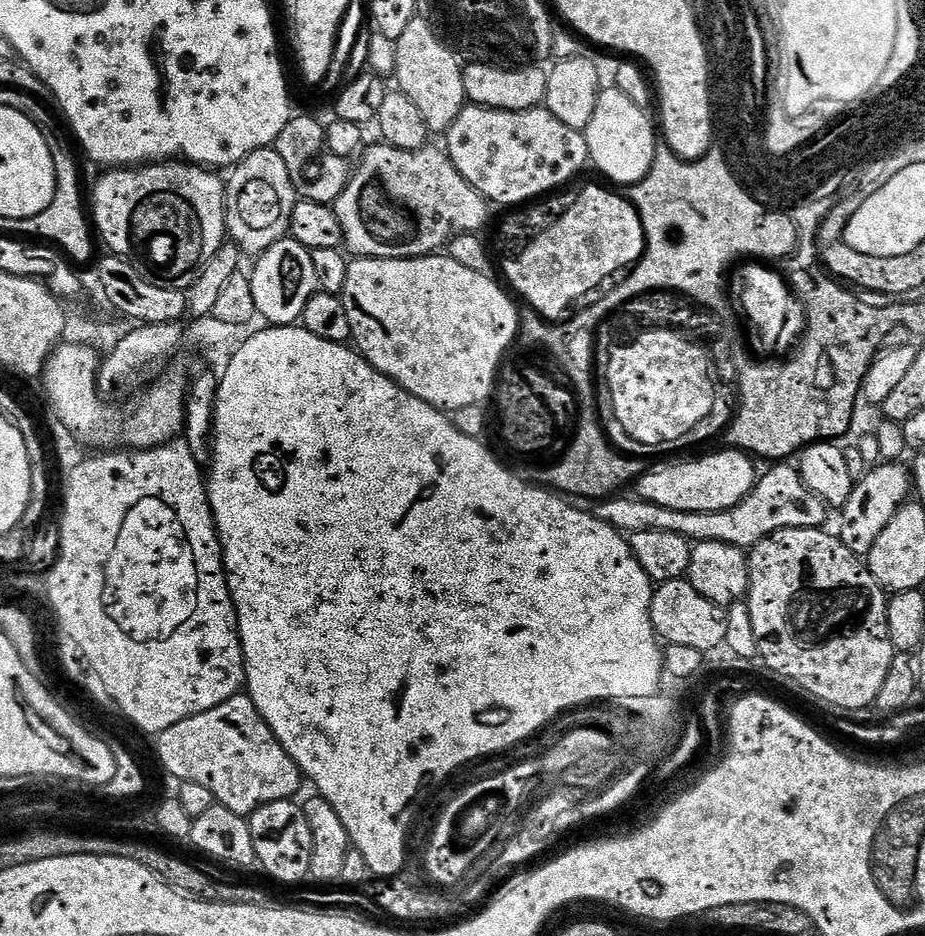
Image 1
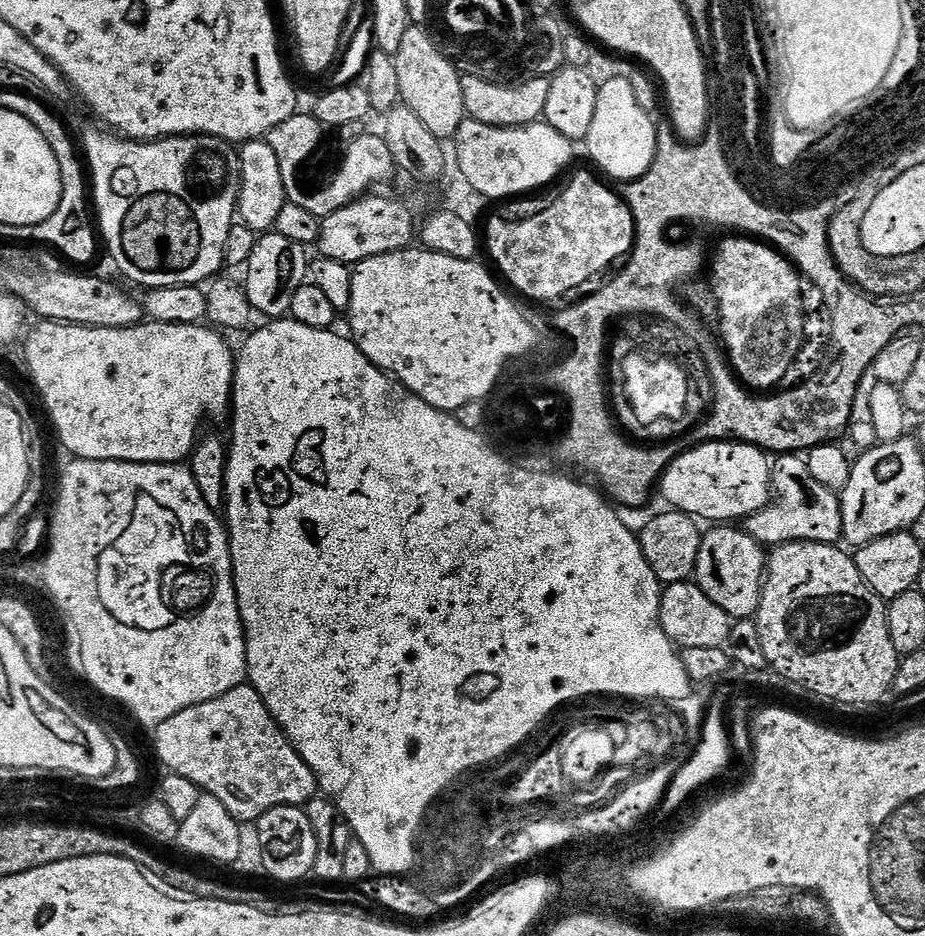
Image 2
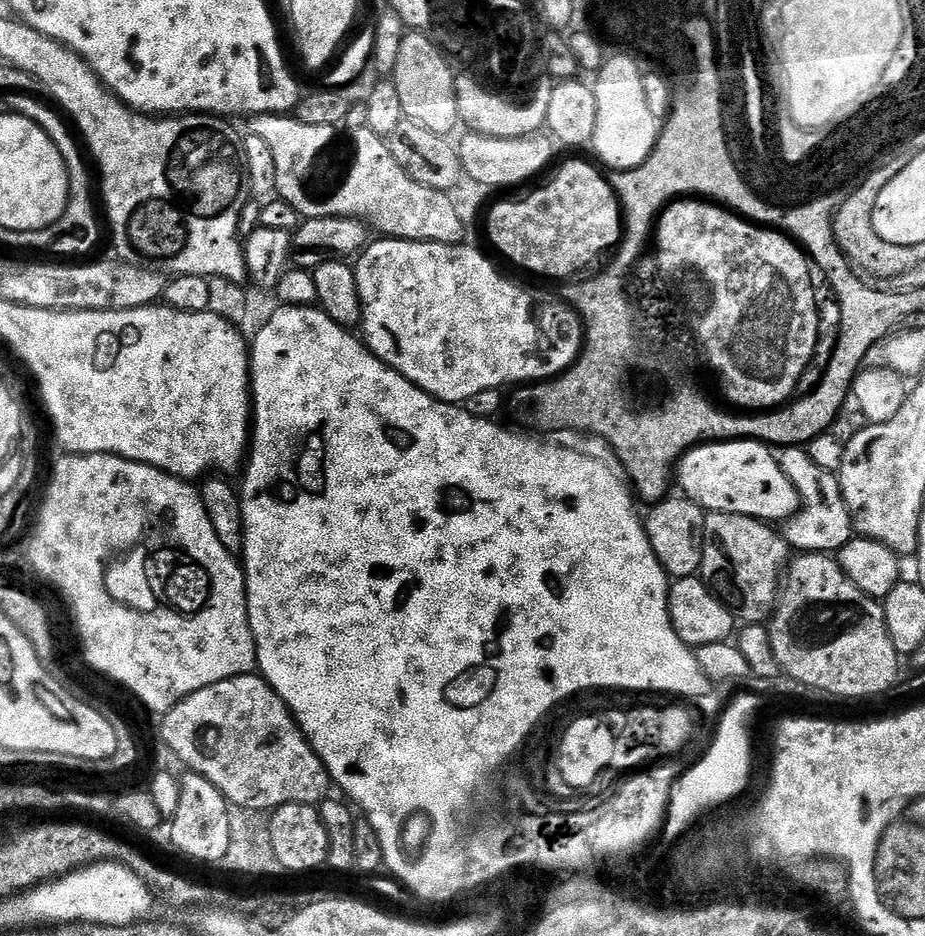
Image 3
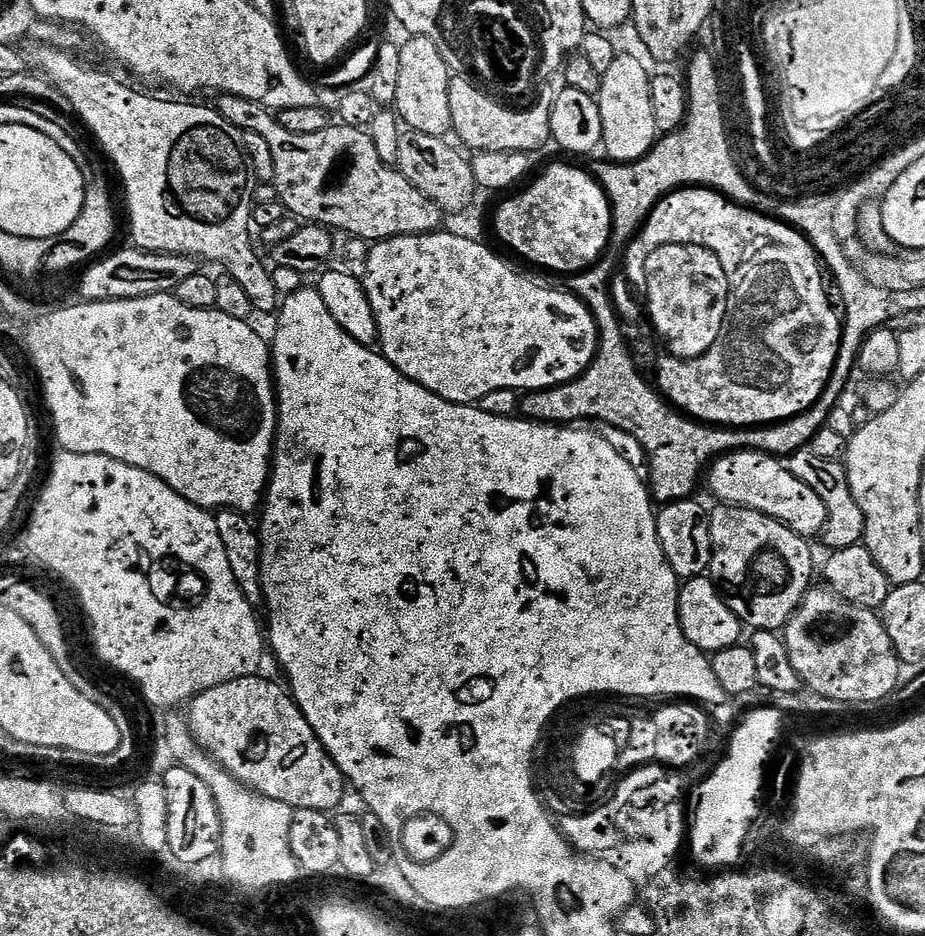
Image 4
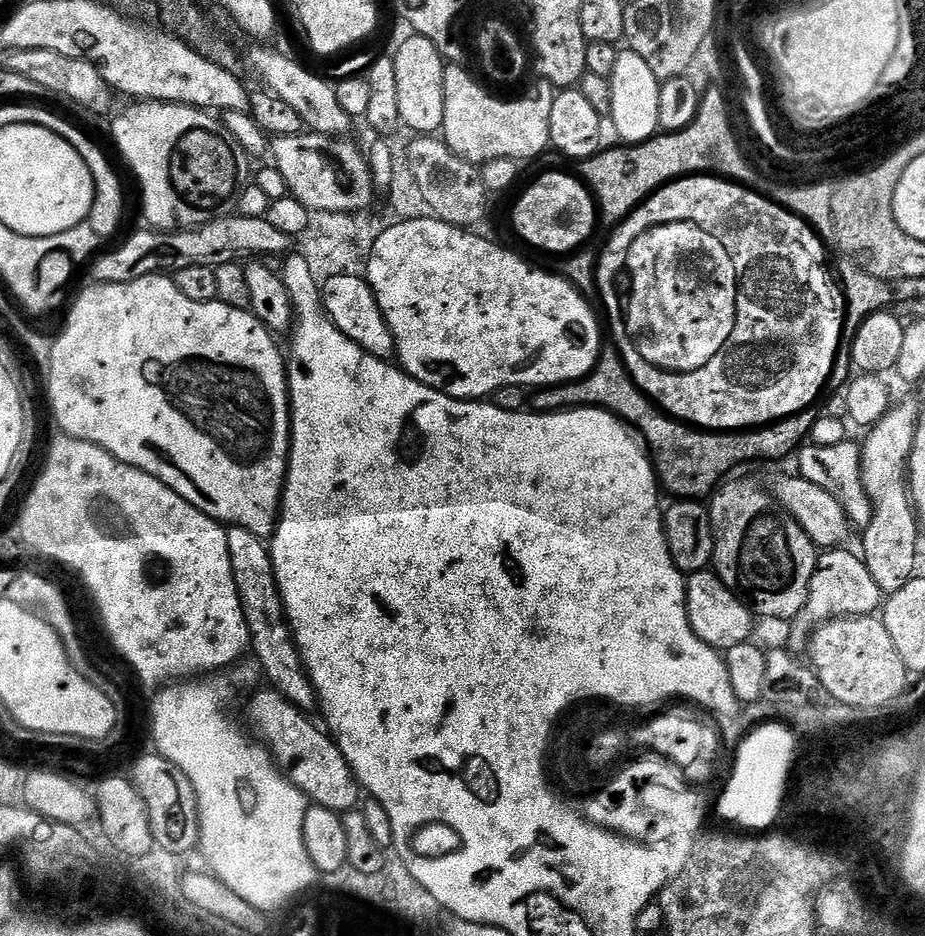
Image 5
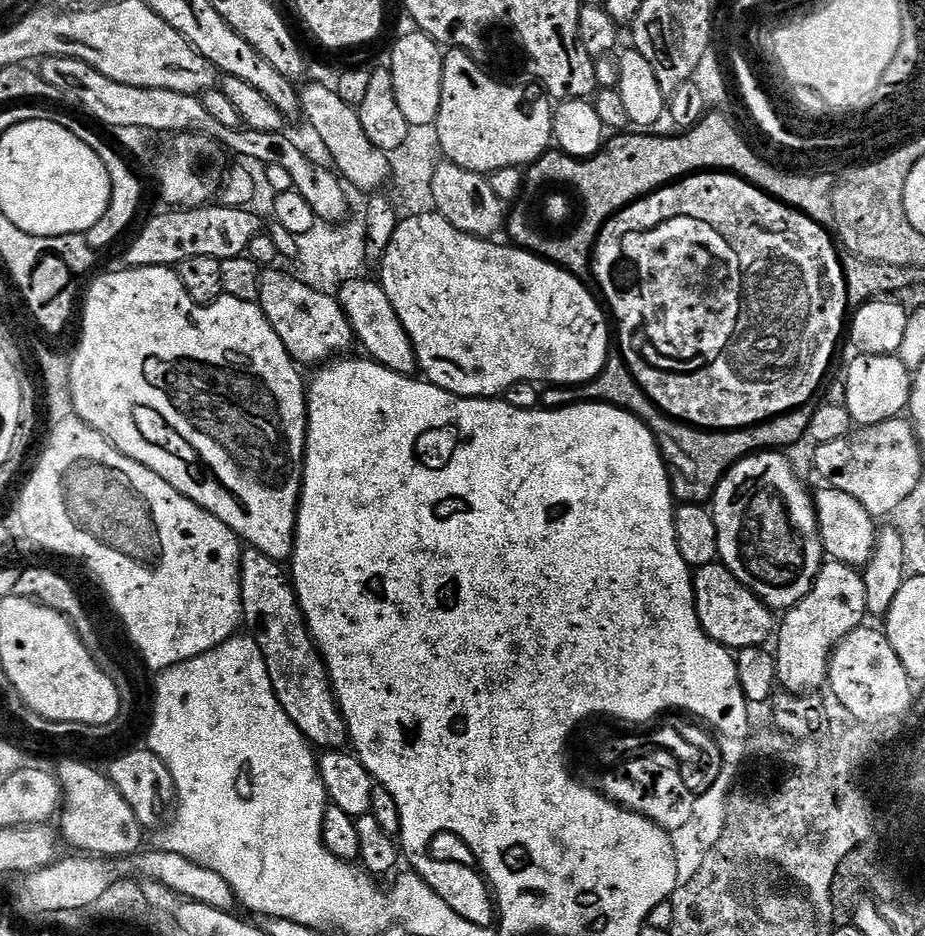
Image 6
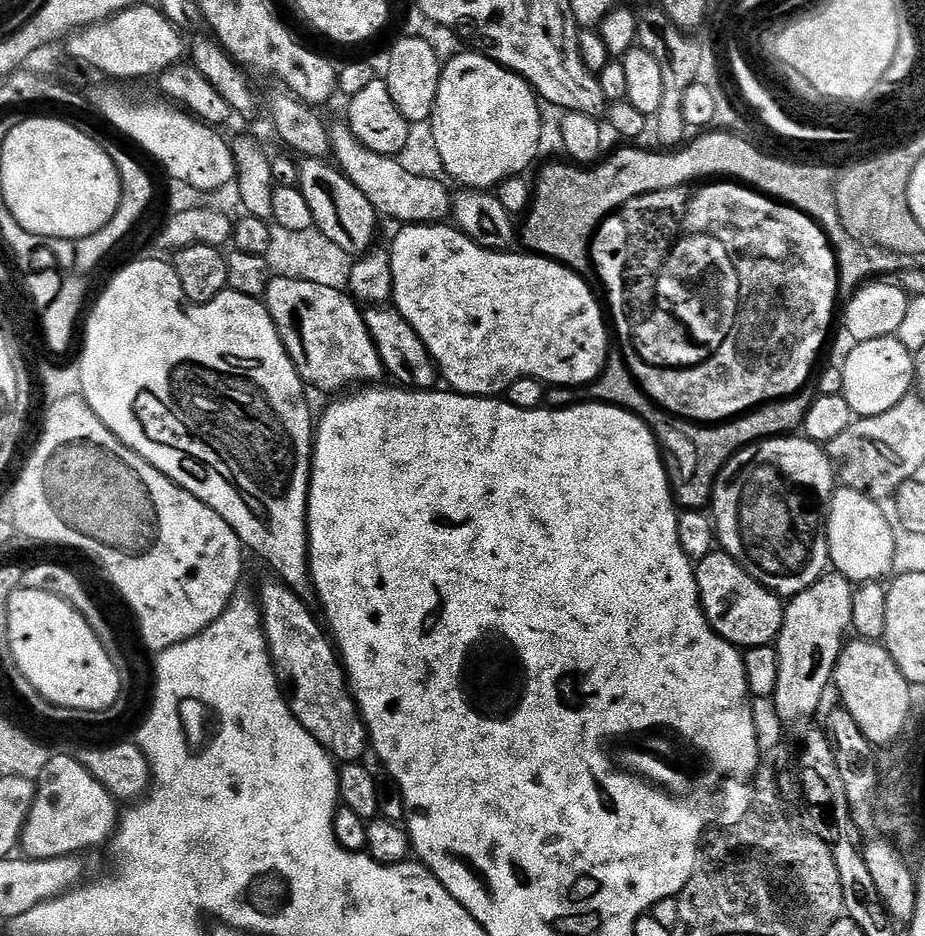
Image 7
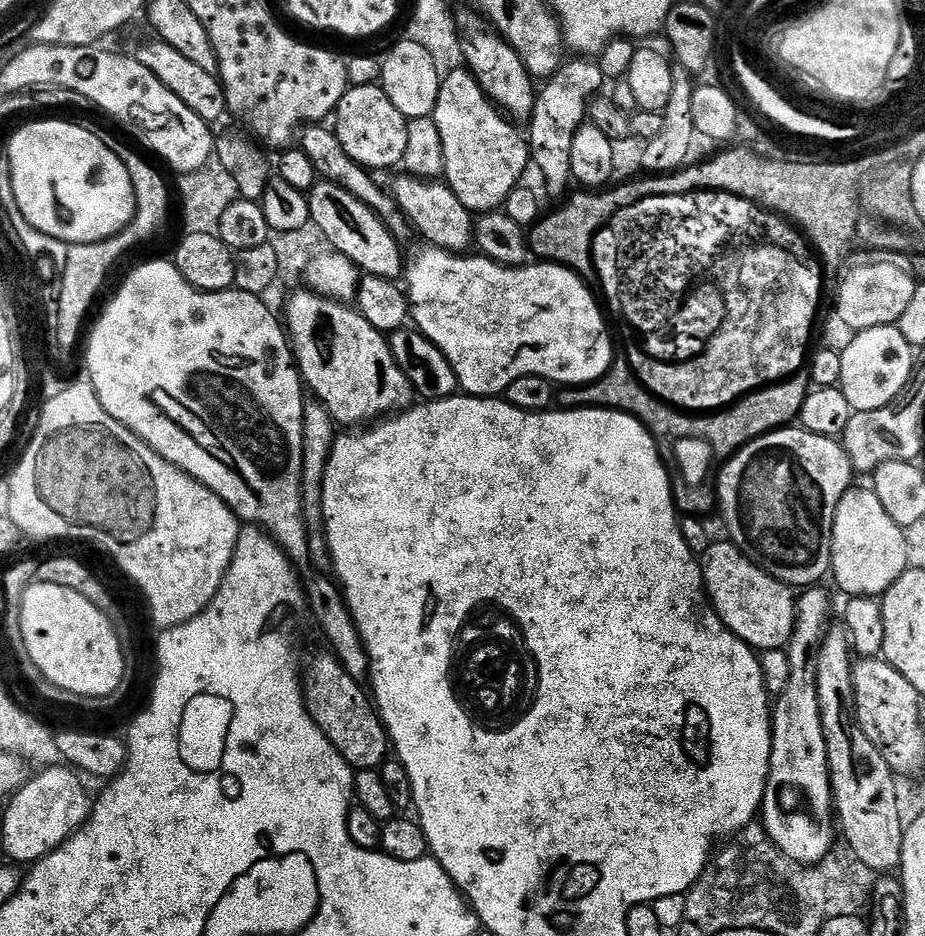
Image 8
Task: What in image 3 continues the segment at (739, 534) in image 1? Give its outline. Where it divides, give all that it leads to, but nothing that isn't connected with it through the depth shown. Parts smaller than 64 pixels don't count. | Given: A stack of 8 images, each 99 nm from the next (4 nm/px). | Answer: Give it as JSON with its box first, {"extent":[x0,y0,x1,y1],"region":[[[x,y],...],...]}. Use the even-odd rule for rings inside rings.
{"extent":[778,446,854,554],"region":[[[800,446],[785,447],[778,459],[784,467],[786,478],[794,482],[800,495],[800,511],[790,517],[782,528],[784,541],[788,543],[789,549],[800,554],[839,553],[841,548],[845,548],[854,539],[852,515],[840,489],[839,475],[830,470],[822,470],[822,466],[818,466],[818,462],[814,462],[814,458],[810,458],[807,450]]]}

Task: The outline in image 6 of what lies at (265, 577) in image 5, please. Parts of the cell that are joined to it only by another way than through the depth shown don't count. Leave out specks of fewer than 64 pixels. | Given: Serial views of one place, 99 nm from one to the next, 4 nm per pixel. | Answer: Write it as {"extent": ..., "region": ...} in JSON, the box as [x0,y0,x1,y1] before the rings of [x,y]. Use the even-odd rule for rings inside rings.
{"extent":[240,547,349,749],"region":[[[245,547],[241,551],[240,610],[243,627],[258,650],[262,650],[274,694],[290,722],[294,722],[309,744],[317,749],[343,749],[349,743],[348,728],[344,725],[340,707],[336,705],[328,668],[304,624],[304,615],[300,612],[289,577],[285,569],[283,572],[280,568],[283,567],[277,561],[257,548]]]}

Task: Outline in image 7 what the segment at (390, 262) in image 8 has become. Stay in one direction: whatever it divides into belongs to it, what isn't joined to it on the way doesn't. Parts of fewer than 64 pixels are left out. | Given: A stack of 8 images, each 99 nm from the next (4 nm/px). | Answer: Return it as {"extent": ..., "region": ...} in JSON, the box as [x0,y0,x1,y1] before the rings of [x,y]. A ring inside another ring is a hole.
{"extent":[298,157,378,258],"region":[[[303,157],[298,163],[298,187],[300,193],[310,205],[310,214],[314,214],[314,226],[330,242],[346,249],[349,256],[355,258],[364,255],[377,243],[376,220],[378,214],[374,206],[370,206],[370,198],[350,182],[340,169],[325,159]]]}

